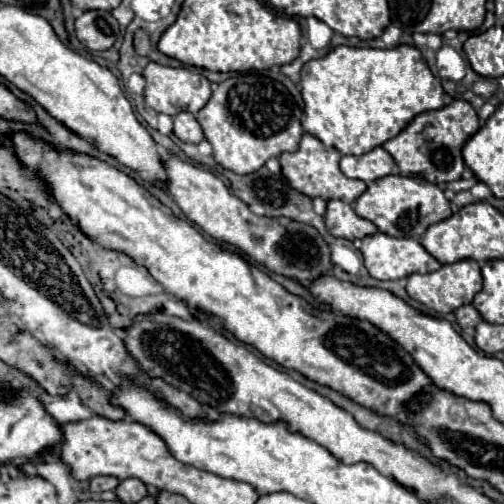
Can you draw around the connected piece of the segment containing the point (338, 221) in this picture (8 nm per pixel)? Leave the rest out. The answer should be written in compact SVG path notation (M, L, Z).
M338 199L328 201L328 211L324 219L326 219L326 229L330 235L350 241L364 239L378 231L372 221L358 217L356 211L348 203L338 201Z

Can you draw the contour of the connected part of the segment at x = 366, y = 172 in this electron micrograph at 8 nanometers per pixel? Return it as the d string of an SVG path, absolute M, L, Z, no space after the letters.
M382 147L372 149L370 153L364 153L360 157L356 155L344 155L340 161L340 169L346 177L362 179L366 183L386 177L396 171L396 163L390 153L386 153Z

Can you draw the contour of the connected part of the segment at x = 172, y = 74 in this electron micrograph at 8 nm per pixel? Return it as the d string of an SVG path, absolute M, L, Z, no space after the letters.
M148 63L144 69L144 79L146 79L146 105L154 109L156 113L166 113L166 115L176 115L180 111L190 111L196 113L200 111L208 99L210 99L210 81L200 75L197 68L193 66L164 67L158 63Z

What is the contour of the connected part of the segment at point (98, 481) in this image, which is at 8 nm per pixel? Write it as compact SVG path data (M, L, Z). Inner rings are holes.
M92 477L90 479L90 491L100 493L100 491L112 491L120 481L116 477Z

